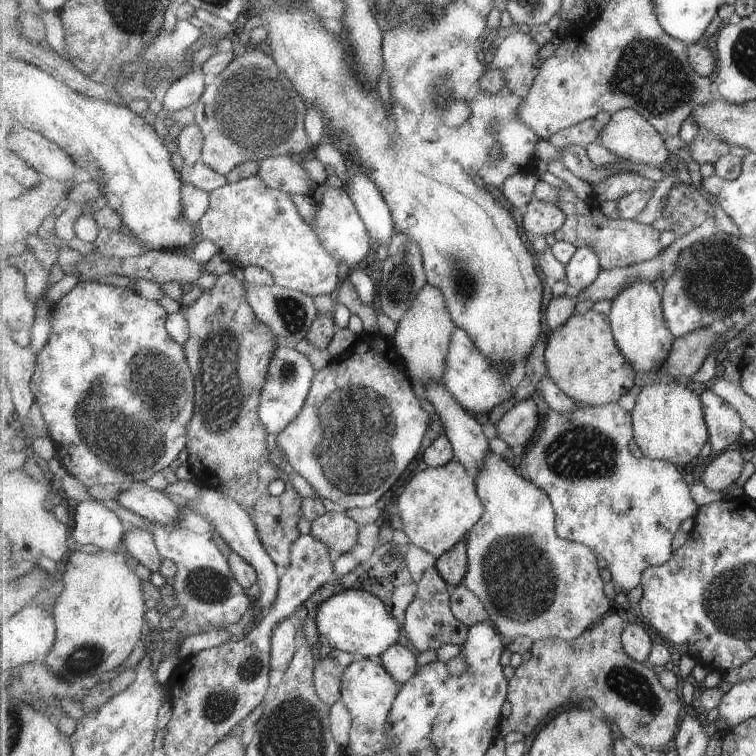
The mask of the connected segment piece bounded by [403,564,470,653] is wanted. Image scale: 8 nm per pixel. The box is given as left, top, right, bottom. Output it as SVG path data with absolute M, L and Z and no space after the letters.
M435 564L423 572L421 580L418 582L416 597L406 610L406 620L403 624L405 636L419 653L425 652L425 650L436 650L443 644L457 644L459 647L465 647L470 627L455 616L452 610L451 591L452 587L442 577Z

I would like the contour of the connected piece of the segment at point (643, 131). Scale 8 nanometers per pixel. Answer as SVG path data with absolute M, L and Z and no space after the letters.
M623 109L611 114L609 122L601 126L600 137L603 147L613 152L617 157L629 159L639 164L649 164L658 168L664 165L672 155L667 150L664 136L638 110Z

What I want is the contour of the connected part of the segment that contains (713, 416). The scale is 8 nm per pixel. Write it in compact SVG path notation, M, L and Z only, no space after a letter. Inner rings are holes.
M712 390L703 392L700 398L706 412L706 423L710 429L712 451L722 453L742 438L745 421L739 411Z

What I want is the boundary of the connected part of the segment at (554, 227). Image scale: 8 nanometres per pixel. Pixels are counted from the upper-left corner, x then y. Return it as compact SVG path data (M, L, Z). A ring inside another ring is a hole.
M533 199L527 206L522 222L524 230L531 236L555 234L567 222L566 211L557 204Z

